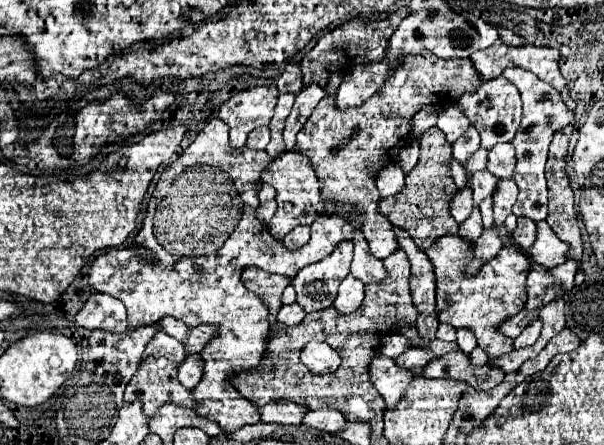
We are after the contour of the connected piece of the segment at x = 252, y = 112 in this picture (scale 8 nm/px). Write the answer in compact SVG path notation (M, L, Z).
M275 85L253 87L233 95L219 111L219 119L229 125L229 145L239 149L247 135L261 125L269 125L275 109Z

